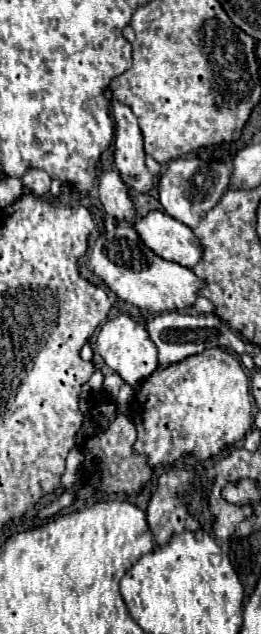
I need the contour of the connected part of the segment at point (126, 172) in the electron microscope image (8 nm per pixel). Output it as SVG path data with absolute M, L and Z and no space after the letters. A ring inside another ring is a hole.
M112 99L112 113L116 121L114 141L114 165L120 171L122 181L136 193L148 193L154 185L154 177L144 163L142 133L132 109Z

